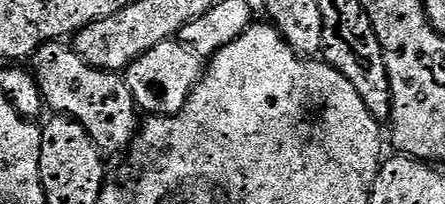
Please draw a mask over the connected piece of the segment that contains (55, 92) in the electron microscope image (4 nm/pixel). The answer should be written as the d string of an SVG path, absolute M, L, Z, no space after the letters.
M51 42L43 44L36 53L36 61L38 60L38 68L36 67L36 75L38 84L42 88L42 98L47 105L50 104L55 109L55 113L68 116L75 120L78 124L84 126L94 143L98 145L103 153L122 152L131 147L135 143L136 133L139 131L138 116L140 117L140 109L134 103L134 95L132 90L128 90L125 79L116 72L104 72L99 68L93 68L88 62L84 62L84 58L80 58L80 54L75 52L73 47L67 46L62 42Z

